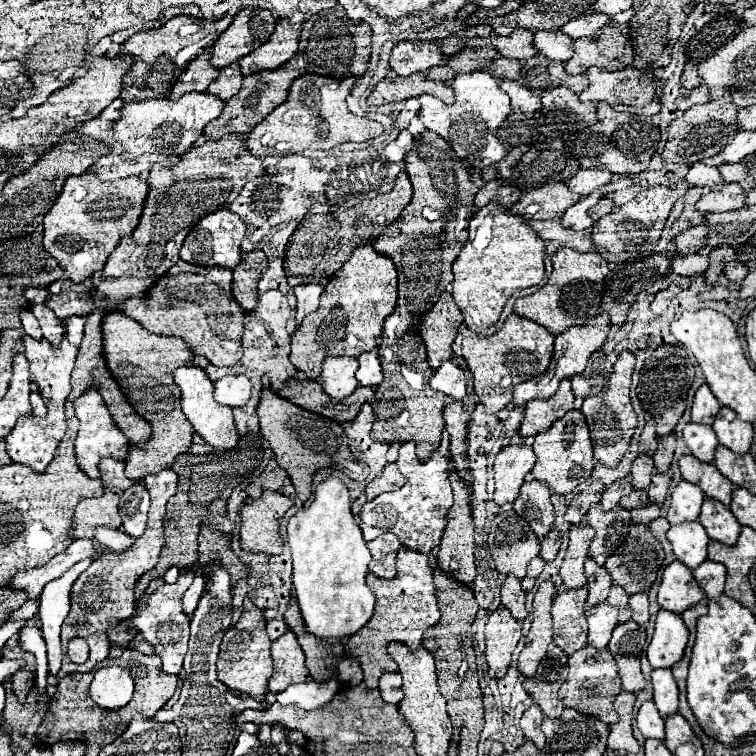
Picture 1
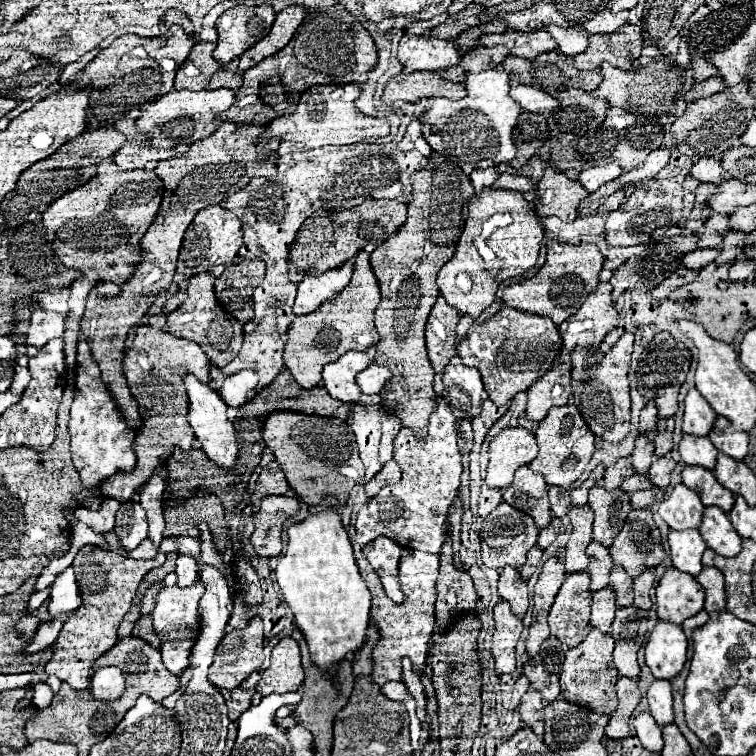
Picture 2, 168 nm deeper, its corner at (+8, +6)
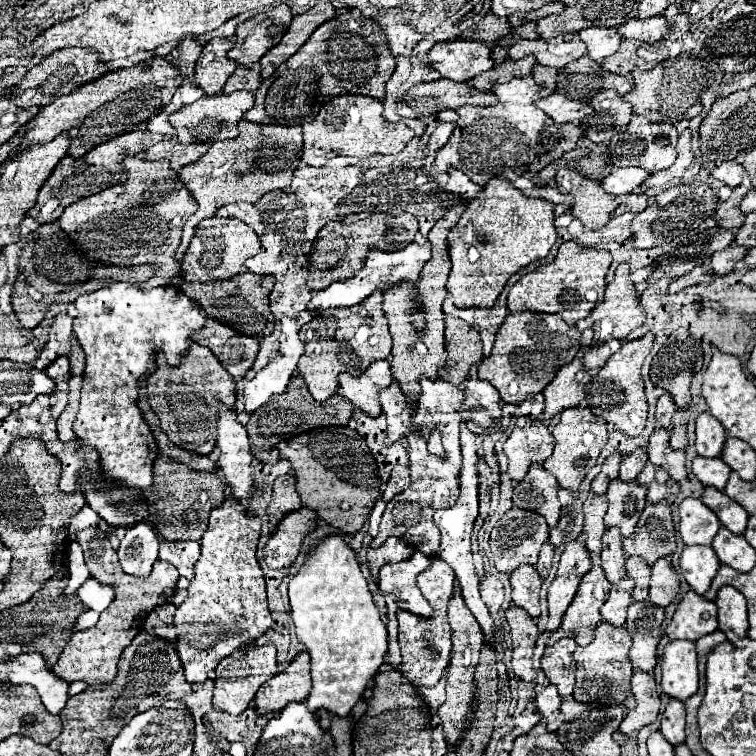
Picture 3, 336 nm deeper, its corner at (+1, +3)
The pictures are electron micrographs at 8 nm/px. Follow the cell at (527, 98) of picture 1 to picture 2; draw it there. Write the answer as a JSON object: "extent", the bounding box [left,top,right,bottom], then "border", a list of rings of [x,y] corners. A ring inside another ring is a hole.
{"extent":[509,85,559,113],"border":[[[511,85],[509,95],[525,111],[531,111],[531,113],[549,113],[551,109],[555,109],[559,105],[555,97],[551,97],[547,93],[541,93],[539,89],[533,89],[531,85]]]}

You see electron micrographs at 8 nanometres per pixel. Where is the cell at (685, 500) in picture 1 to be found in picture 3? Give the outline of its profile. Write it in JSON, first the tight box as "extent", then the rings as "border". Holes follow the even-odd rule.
{"extent":[678,498,720,546],"border":[[[686,498],[680,506],[680,526],[678,532],[682,534],[682,540],[686,546],[710,546],[718,528],[720,520],[718,516],[702,504],[702,500]]]}

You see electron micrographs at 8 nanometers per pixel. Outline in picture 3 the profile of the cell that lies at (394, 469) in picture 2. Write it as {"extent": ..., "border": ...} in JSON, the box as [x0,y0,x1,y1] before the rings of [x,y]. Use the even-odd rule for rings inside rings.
{"extent":[382,466,410,502],"border":[[[394,466],[392,468],[392,476],[388,480],[388,486],[386,486],[384,494],[382,494],[382,500],[390,502],[396,494],[404,492],[408,488],[408,484],[410,484],[410,470],[408,470],[408,466]]]}

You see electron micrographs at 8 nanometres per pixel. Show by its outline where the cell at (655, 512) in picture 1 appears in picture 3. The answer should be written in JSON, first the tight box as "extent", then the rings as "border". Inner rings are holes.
{"extent":[648,480,680,504],"border":[[[668,480],[668,482],[664,482],[664,484],[652,482],[652,484],[648,486],[648,502],[650,502],[650,504],[652,504],[652,502],[662,502],[662,500],[666,500],[668,496],[678,494],[678,492],[680,492],[680,484],[674,482],[674,480]]]}

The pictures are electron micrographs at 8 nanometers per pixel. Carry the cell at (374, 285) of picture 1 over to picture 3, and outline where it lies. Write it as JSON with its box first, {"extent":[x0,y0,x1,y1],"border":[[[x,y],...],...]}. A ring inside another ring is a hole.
{"extent":[298,292,392,402],"border":[[[374,292],[364,300],[364,304],[316,314],[316,318],[300,330],[300,340],[306,344],[306,352],[298,362],[298,372],[306,380],[312,398],[324,402],[336,394],[338,374],[348,372],[358,376],[360,372],[366,372],[372,362],[390,356],[392,338],[382,310],[382,292]]]}

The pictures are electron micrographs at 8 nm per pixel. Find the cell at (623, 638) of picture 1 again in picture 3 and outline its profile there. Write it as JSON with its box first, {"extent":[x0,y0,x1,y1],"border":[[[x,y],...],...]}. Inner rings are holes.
{"extent":[624,600,664,674],"border":[[[650,600],[630,604],[624,628],[630,632],[634,640],[630,648],[630,660],[634,668],[652,674],[656,666],[656,646],[662,638],[660,632],[662,622],[664,622],[664,608],[652,604]]]}

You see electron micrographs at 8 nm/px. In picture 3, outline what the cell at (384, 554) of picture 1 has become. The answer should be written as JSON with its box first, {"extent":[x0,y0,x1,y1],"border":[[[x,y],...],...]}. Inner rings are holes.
{"extent":[378,550,432,620],"border":[[[416,550],[408,560],[380,568],[378,592],[386,602],[388,620],[396,620],[396,614],[400,610],[412,612],[422,618],[432,616],[432,606],[416,586],[416,576],[424,572],[428,564],[432,564],[432,556],[424,556],[420,550]]]}

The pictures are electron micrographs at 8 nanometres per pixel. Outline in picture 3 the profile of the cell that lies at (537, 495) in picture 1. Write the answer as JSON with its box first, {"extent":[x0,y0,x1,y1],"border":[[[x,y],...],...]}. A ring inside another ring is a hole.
{"extent":[512,464,560,528],"border":[[[532,464],[524,480],[516,484],[512,500],[514,506],[542,514],[548,526],[554,528],[560,518],[560,500],[556,492],[558,492],[556,476],[546,472],[542,464]]]}

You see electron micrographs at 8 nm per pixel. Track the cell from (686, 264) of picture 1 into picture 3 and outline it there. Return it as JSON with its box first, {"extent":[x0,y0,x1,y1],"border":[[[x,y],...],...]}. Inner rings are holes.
{"extent":[708,244,748,276],"border":[[[732,244],[732,246],[716,252],[708,260],[708,264],[714,268],[714,274],[718,274],[718,276],[730,274],[736,268],[736,264],[746,256],[746,252],[748,252],[748,248],[740,248],[738,244]]]}

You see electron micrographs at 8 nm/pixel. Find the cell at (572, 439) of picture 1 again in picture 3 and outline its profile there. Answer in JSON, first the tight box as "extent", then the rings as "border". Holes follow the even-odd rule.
{"extent":[542,408,608,490],"border":[[[568,408],[560,414],[560,422],[552,430],[552,434],[556,440],[556,448],[542,466],[558,478],[558,484],[562,488],[576,490],[582,484],[586,472],[596,464],[600,450],[604,448],[604,444],[608,440],[606,420],[600,416],[594,416],[592,410],[588,410],[588,408]]]}

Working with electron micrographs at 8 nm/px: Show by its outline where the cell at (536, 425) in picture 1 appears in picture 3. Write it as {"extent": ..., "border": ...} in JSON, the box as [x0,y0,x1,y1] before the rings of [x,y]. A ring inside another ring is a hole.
{"extent":[544,358,590,418],"border":[[[574,358],[570,364],[562,366],[556,378],[546,386],[546,410],[544,416],[552,418],[562,410],[576,408],[584,400],[584,386],[590,380],[590,374],[584,368],[580,358]]]}

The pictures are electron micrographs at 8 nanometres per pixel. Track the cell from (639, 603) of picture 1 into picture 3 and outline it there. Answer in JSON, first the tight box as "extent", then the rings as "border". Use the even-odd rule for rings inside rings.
{"extent":[650,558,680,608],"border":[[[660,558],[652,566],[650,576],[650,600],[660,608],[666,608],[680,590],[680,578],[670,562],[670,558]]]}

